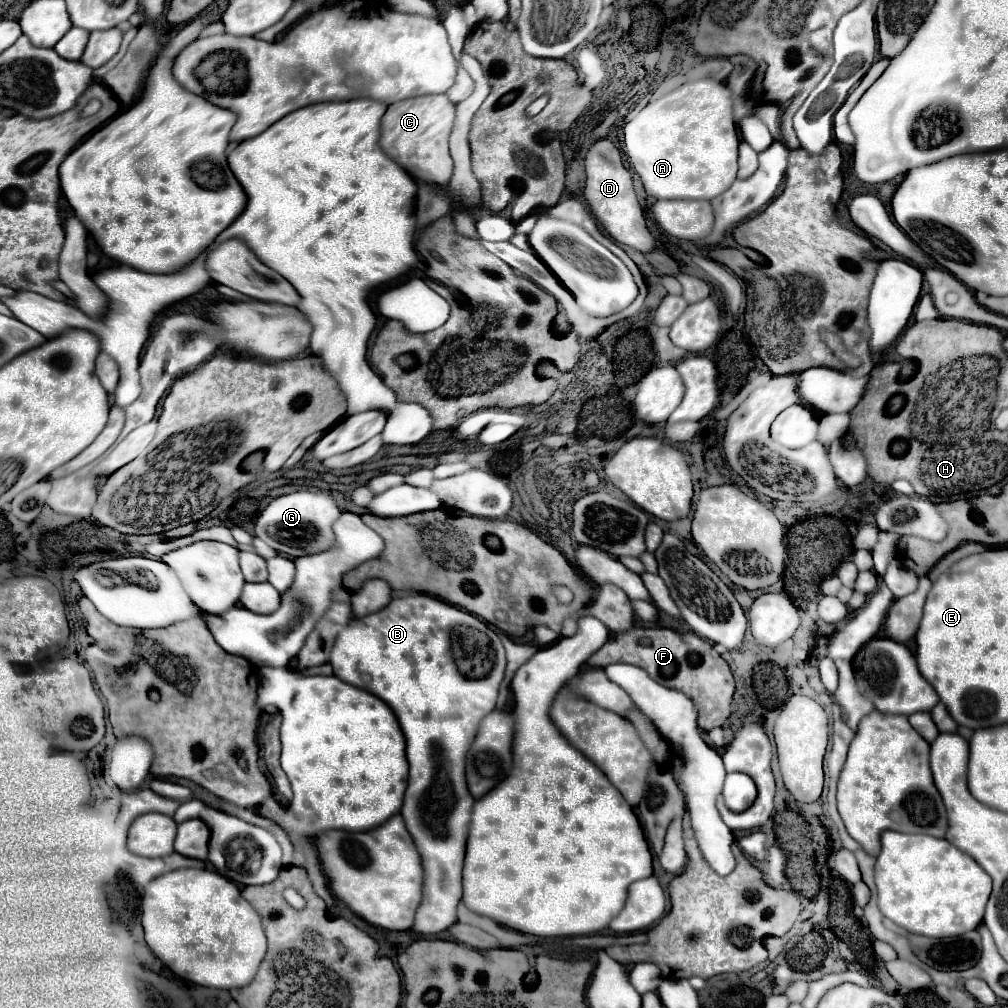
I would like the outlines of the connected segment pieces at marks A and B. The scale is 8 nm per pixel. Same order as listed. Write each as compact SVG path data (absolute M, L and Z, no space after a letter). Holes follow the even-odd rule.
M714 79L684 83L668 95L650 101L624 125L624 147L630 165L640 175L648 195L656 199L714 199L724 193L738 173L738 131L732 117L732 93Z
M408 595L392 599L390 605L386 605L378 613L372 613L362 619L352 619L346 625L346 629L342 629L342 633L336 637L330 663L334 665L336 677L376 695L378 699L388 703L394 715L398 717L398 723L406 737L406 757L410 763L410 779L404 797L402 817L406 821L406 829L414 837L414 843L422 855L422 865L426 875L424 899L418 907L412 929L424 935L440 933L456 921L456 905L462 899L462 863L464 863L468 825L474 805L474 797L470 797L470 791L466 789L466 771L462 769L462 765L466 765L466 749L470 749L470 741L474 739L478 721L482 721L482 717L486 717L496 707L498 689L506 669L506 655L500 637L488 627L488 623L480 621L478 617L458 607L452 607L430 595ZM454 625L470 625L490 635L496 657L492 657L492 663L488 663L490 671L486 677L466 679L464 675L460 675L450 647L450 631L454 629Z

